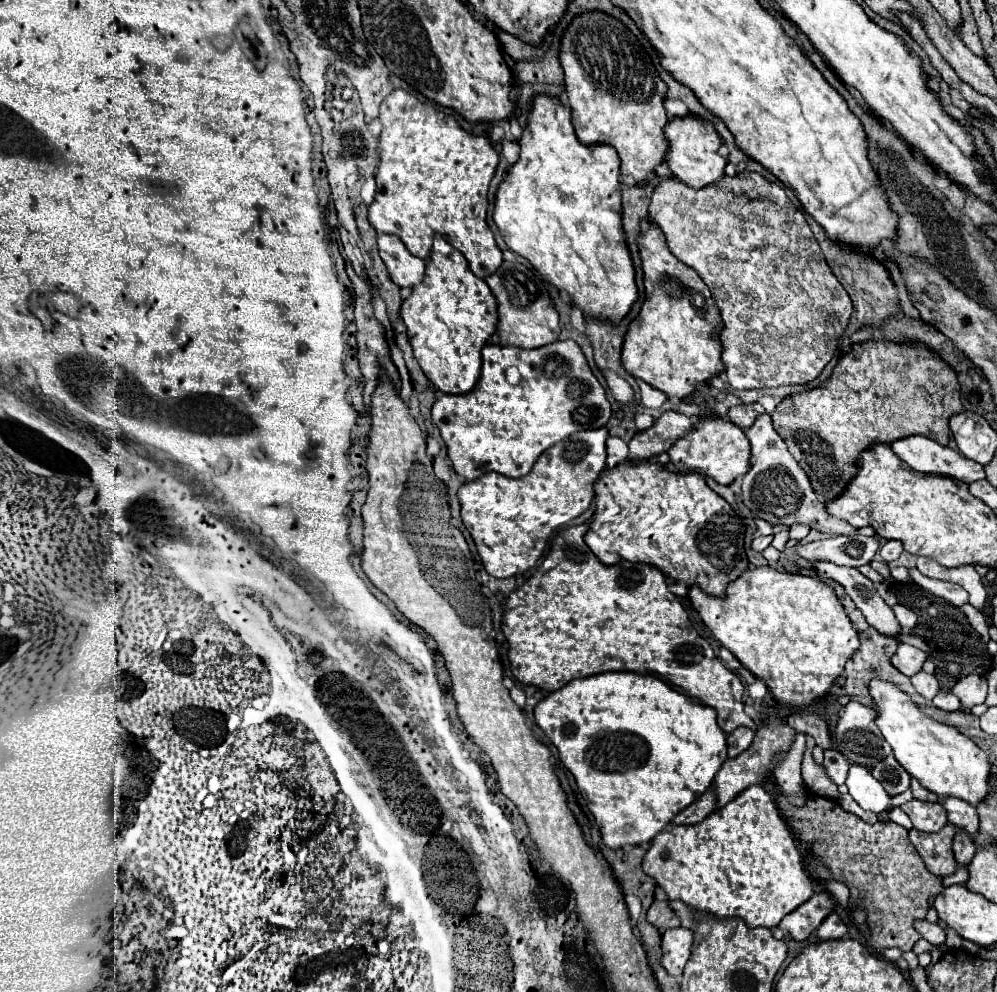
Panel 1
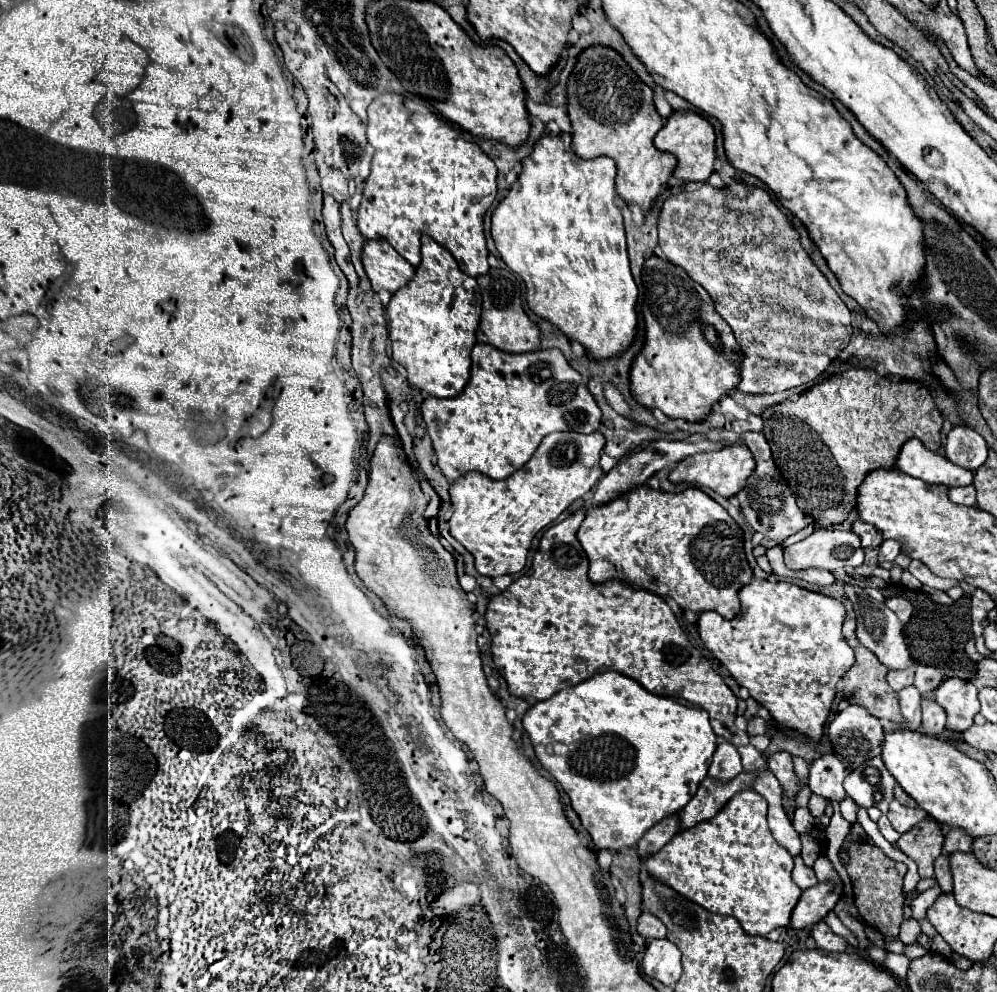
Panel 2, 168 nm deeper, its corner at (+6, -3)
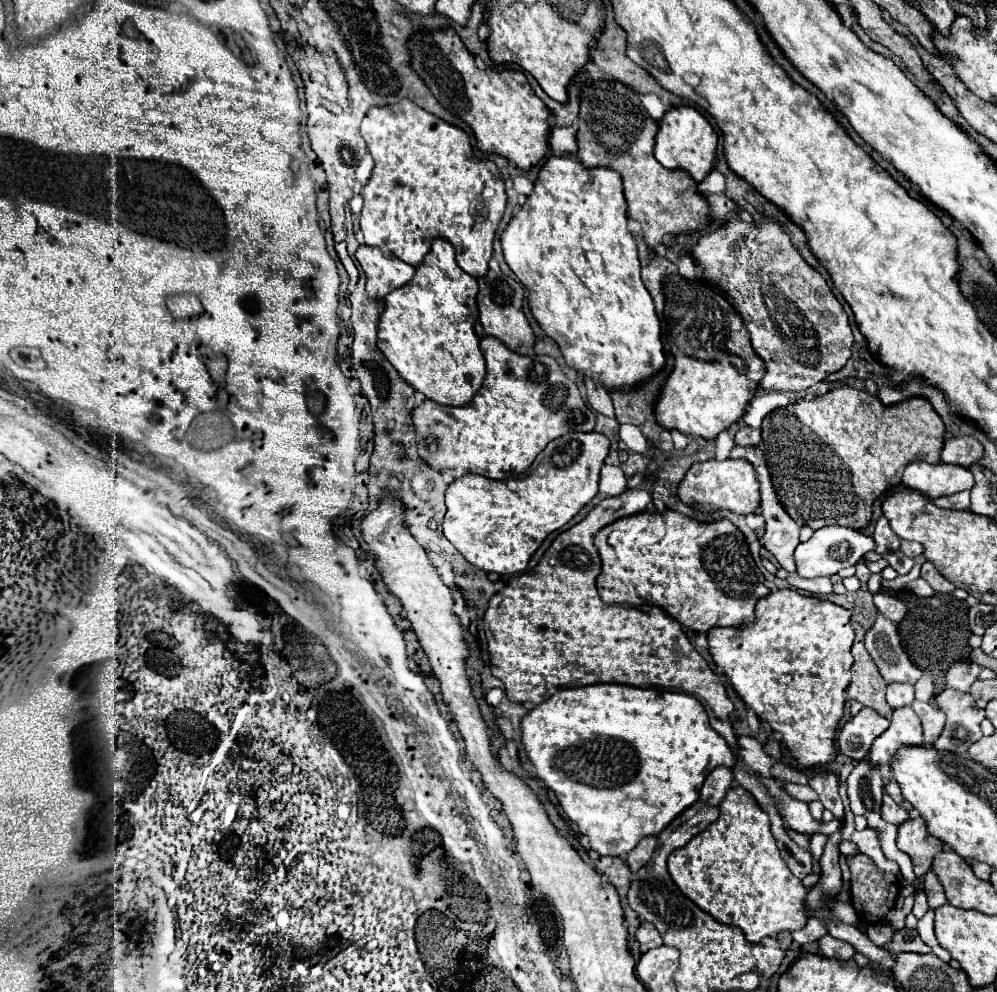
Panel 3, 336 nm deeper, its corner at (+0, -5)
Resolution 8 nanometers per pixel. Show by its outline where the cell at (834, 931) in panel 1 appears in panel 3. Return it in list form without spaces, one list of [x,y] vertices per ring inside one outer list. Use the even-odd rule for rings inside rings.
[[[825,935],[819,939],[819,949],[825,957],[835,957],[835,959],[843,959],[843,941]]]

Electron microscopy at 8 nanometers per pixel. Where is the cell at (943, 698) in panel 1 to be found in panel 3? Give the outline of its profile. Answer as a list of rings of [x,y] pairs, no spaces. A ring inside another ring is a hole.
[[[913,701],[911,707],[915,709],[915,713],[919,715],[921,723],[923,723],[923,735],[925,735],[925,743],[933,743],[939,739],[943,727],[945,727],[945,713],[941,709],[937,709],[933,703],[923,703],[923,701]]]

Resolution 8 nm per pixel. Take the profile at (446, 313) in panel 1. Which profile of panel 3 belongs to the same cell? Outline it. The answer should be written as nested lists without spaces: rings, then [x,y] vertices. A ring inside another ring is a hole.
[[[435,239],[431,243],[431,251],[417,267],[415,277],[385,297],[377,347],[415,391],[423,393],[427,399],[439,405],[467,405],[467,401],[473,399],[473,395],[479,391],[479,385],[483,383],[485,359],[479,349],[479,337],[473,331],[473,325],[479,319],[477,293],[477,279],[457,265],[451,243],[447,239]]]

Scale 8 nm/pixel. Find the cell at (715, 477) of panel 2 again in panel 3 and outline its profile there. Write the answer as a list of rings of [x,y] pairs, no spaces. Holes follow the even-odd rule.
[[[725,459],[725,461],[703,461],[693,463],[679,483],[677,495],[687,505],[697,505],[703,511],[729,509],[739,515],[755,513],[759,507],[759,479],[753,465],[745,459]]]

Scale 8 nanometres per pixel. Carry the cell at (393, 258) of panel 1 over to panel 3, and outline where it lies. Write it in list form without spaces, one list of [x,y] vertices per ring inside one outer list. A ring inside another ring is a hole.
[[[361,245],[355,253],[367,275],[367,293],[373,299],[385,299],[393,289],[413,279],[415,267],[395,257],[387,247]]]

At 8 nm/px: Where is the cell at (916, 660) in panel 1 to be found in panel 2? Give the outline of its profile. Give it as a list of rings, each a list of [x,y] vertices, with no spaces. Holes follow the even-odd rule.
[[[905,669],[905,671],[889,671],[887,673],[887,683],[893,691],[901,691],[903,687],[913,685],[913,669]]]

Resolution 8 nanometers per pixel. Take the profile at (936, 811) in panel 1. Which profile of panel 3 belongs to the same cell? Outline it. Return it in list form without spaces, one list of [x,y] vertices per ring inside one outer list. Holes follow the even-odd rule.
[[[887,793],[883,797],[883,819],[887,823],[893,823],[893,825],[903,825],[907,819],[909,819],[909,811],[905,811],[903,807],[899,807]]]

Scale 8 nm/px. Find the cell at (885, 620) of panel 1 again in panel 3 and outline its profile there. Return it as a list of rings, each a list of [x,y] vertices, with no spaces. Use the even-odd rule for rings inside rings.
[[[877,613],[873,627],[865,633],[865,647],[887,683],[919,681],[921,669],[915,667],[909,661],[909,655],[903,651],[897,623],[887,619],[883,613]]]

